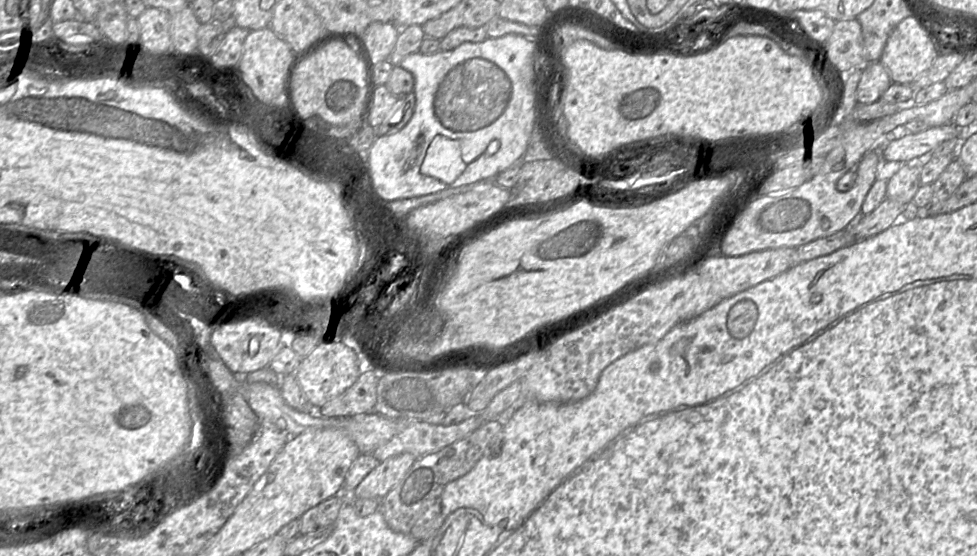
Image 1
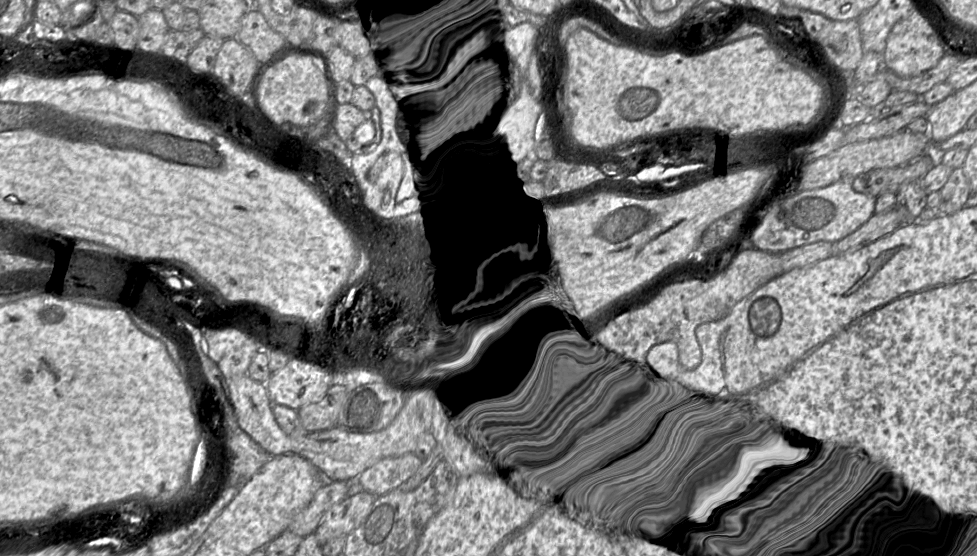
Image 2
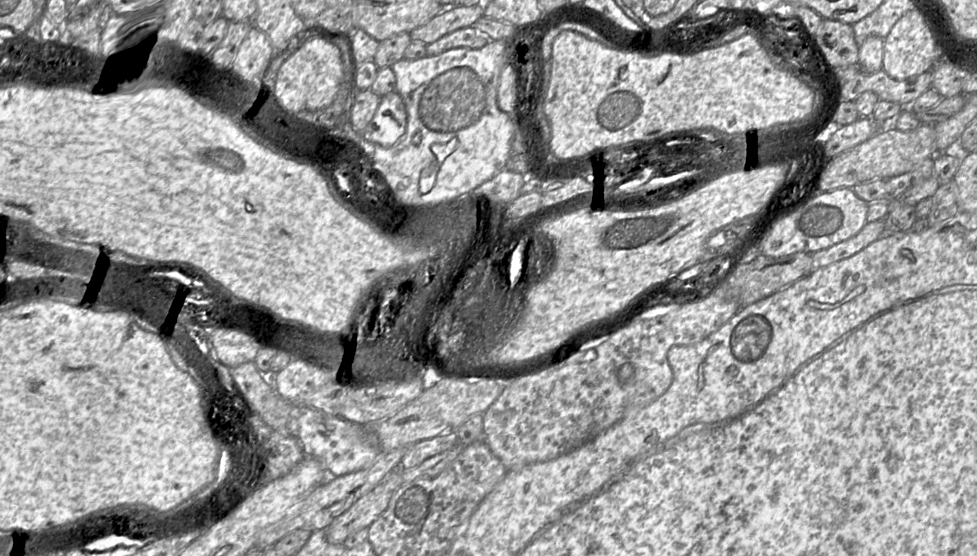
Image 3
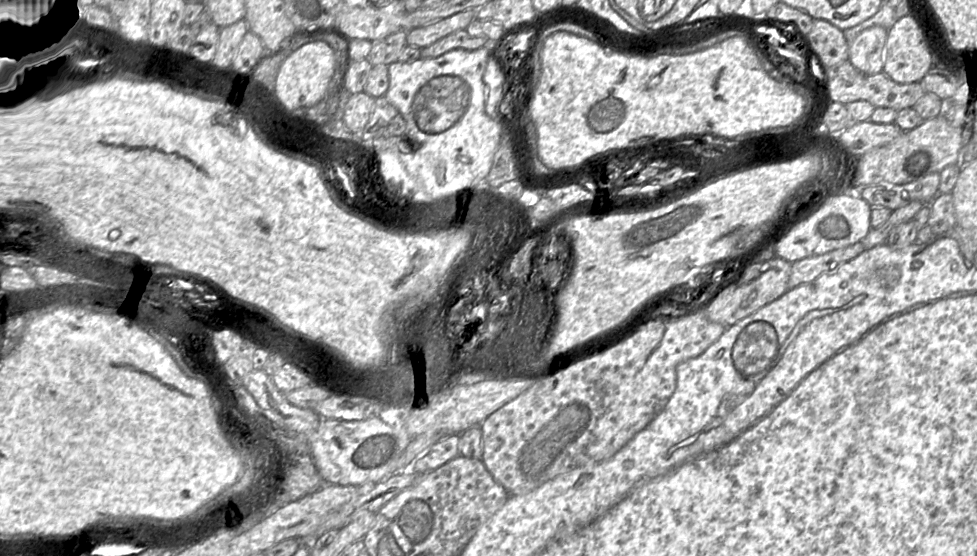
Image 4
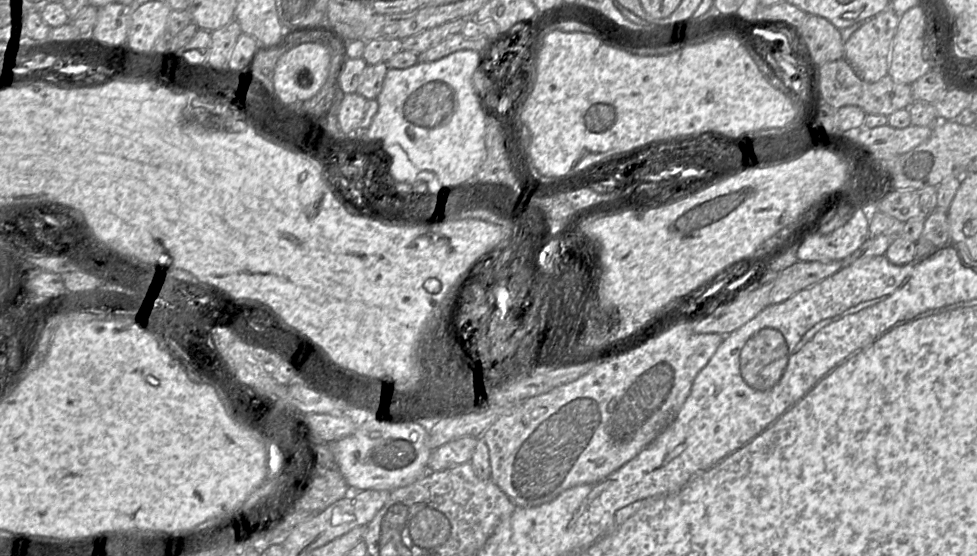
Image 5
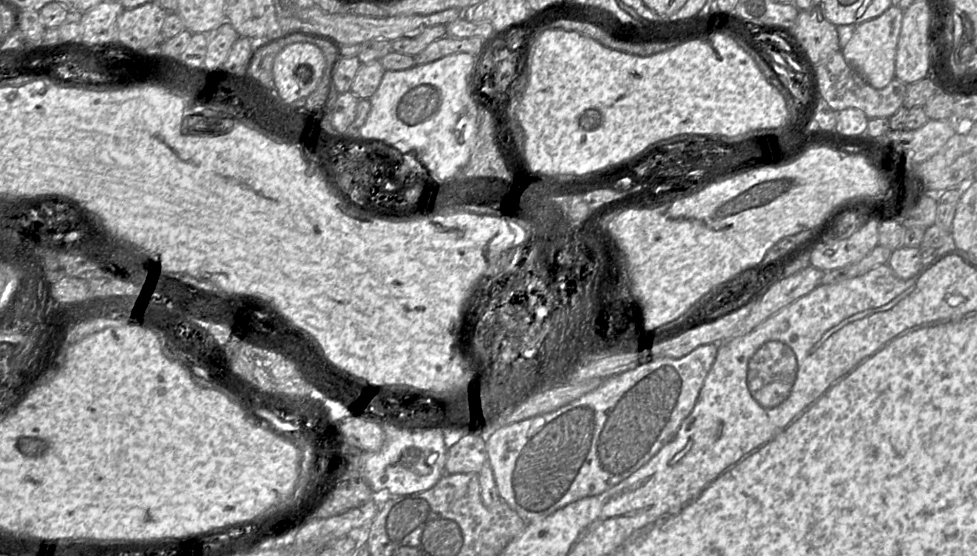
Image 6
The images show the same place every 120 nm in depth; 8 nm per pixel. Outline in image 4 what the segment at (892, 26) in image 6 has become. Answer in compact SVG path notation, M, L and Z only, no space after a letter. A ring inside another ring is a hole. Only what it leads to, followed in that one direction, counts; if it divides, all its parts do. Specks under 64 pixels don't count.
M871 26L856 36L848 50L848 60L856 69L867 75L883 71L889 29Z

